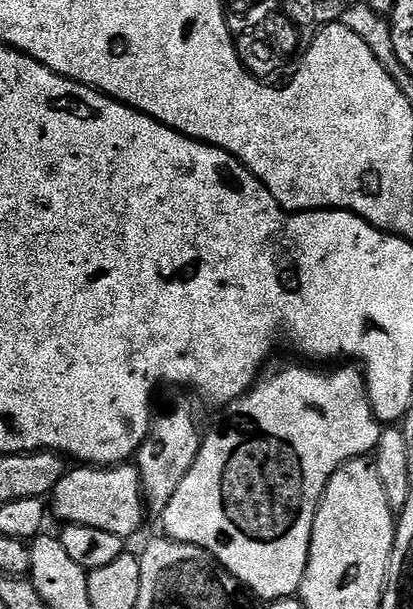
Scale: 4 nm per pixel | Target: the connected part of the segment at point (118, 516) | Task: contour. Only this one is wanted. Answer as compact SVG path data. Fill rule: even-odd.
M132 464L112 467L73 467L59 479L51 494L51 513L65 525L99 527L111 535L129 539L147 517L147 506L141 491L141 476ZM53 501L53 505L52 505Z

